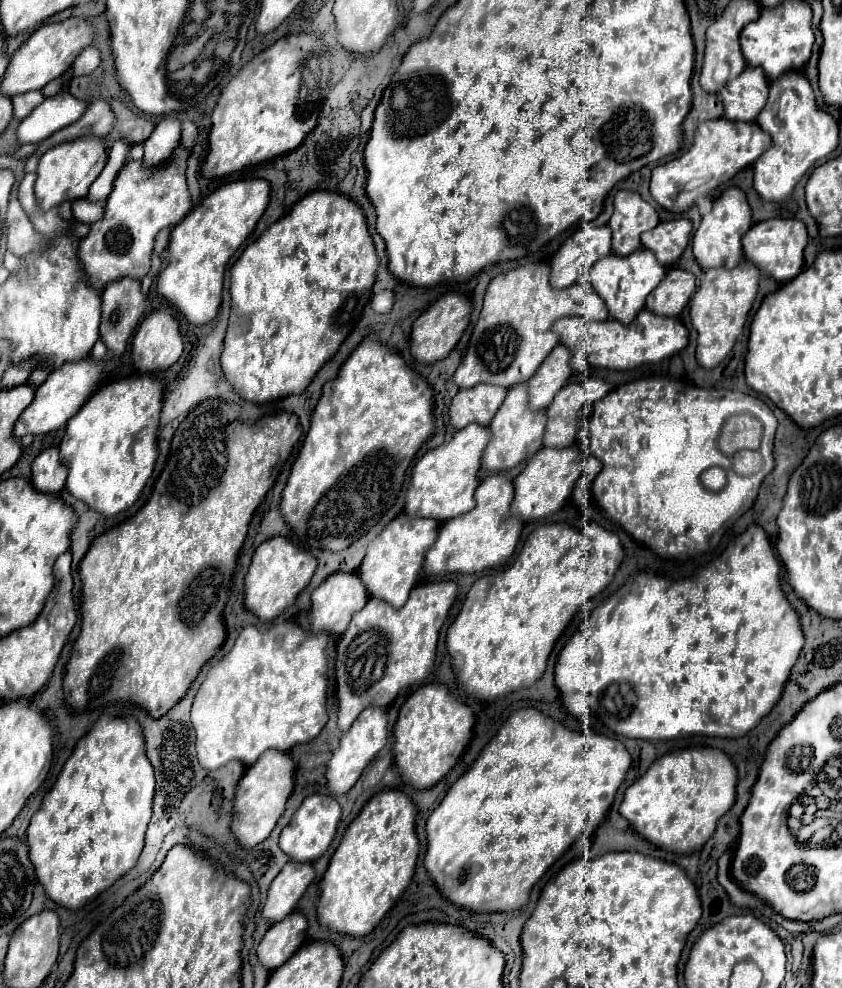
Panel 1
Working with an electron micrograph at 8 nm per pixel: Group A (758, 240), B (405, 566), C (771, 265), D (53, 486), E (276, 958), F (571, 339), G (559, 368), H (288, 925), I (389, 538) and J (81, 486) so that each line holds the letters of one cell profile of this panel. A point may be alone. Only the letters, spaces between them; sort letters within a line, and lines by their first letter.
A C
B I
D
E H
F
G
J

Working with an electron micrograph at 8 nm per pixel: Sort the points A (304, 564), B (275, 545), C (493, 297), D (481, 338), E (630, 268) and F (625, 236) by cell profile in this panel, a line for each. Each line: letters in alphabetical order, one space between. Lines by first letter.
A B
C D
E
F

